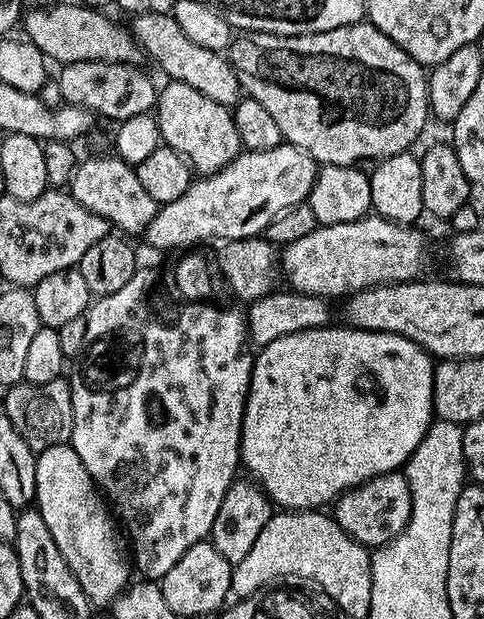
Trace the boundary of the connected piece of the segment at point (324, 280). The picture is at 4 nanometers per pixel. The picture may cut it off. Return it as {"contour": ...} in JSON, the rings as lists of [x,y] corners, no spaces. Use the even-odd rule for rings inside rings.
{"contour":[[[366,215],[351,223],[320,226],[311,231],[311,235],[303,235],[303,239],[295,239],[295,243],[284,246],[279,253],[279,269],[282,274],[285,272],[290,290],[326,299],[344,298],[376,285],[391,285],[394,281],[415,281],[426,276],[428,265],[429,241],[417,227],[398,225],[376,215]]]}

